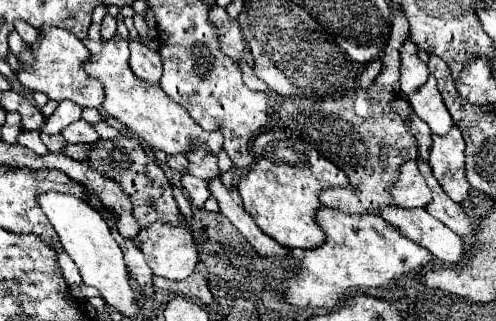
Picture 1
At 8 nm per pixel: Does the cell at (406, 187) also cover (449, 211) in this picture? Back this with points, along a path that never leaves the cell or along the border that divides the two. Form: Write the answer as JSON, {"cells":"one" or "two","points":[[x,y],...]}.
{"cells":"two","points":[[417,160],[418,171],[424,176],[432,196],[432,200],[425,208]]}

